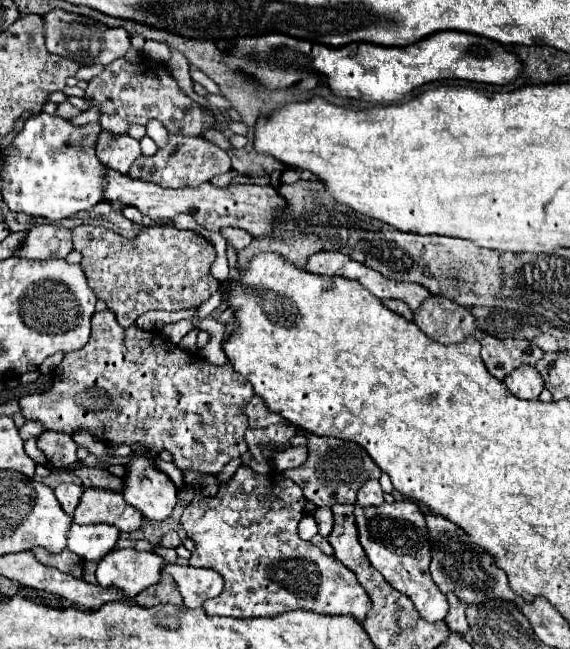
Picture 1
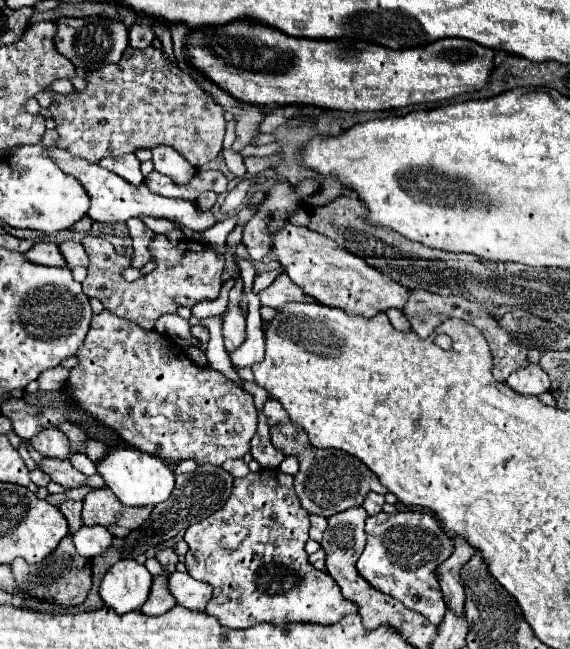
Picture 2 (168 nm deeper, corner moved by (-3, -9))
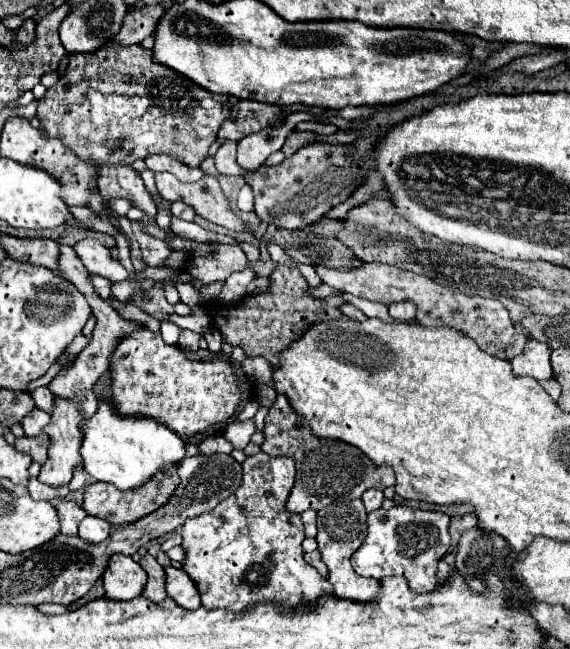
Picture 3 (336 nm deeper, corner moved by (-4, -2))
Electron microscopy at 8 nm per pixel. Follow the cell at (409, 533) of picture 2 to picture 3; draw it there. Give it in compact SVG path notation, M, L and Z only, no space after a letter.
M396 505L390 511L376 509L368 513L368 535L360 549L354 551L350 563L364 575L384 579L400 575L410 583L414 593L430 593L436 585L436 563L450 547L448 535L450 517L440 511L424 511L406 505Z

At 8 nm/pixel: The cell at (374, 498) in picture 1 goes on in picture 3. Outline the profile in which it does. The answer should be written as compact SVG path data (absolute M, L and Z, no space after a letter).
M366 489L364 495L362 495L362 501L364 501L368 513L370 511L376 511L376 509L380 509L380 505L384 501L384 493L378 491L378 489Z

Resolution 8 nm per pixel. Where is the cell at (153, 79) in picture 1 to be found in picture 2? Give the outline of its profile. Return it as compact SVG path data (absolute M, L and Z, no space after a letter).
M129 46L121 62L93 70L83 92L71 96L57 94L49 110L59 132L57 146L87 162L165 144L173 146L191 166L199 168L217 158L223 148L223 108L211 100L201 84L155 48L135 50Z

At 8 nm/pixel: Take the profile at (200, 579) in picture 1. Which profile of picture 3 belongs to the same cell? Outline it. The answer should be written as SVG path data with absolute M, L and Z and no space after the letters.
M166 567L164 575L166 575L166 593L170 599L174 599L184 609L198 609L200 607L198 589L192 583L192 579L186 573L182 573L182 569Z

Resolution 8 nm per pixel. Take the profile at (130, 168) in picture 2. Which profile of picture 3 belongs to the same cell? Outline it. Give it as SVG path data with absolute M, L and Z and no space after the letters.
M128 165L102 167L98 178L98 188L104 199L126 199L136 209L142 209L150 217L156 217L156 203L152 201L140 175L132 167Z

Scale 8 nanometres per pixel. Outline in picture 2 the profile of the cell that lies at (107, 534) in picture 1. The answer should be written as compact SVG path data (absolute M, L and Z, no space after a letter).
M81 526L73 534L73 544L77 548L77 554L85 558L95 558L105 554L111 548L113 534L105 526Z

